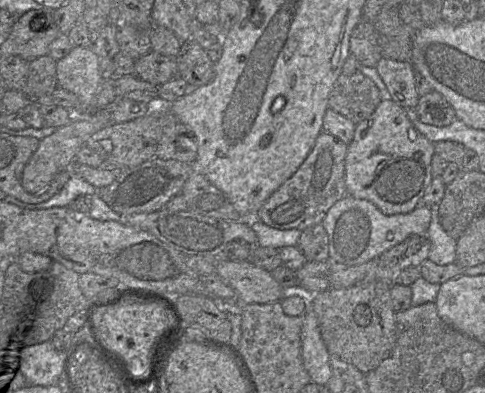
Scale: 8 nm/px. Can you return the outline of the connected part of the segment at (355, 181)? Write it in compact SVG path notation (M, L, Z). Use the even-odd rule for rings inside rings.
M383 99L367 119L355 125L354 137L347 146L345 157L346 195L371 202L385 215L409 213L419 206L433 179L431 161L434 154L434 143L417 130L406 110L392 99Z

